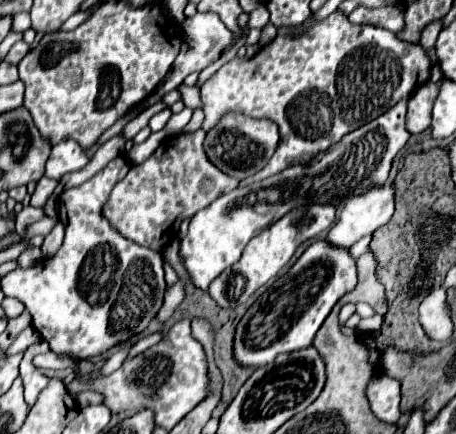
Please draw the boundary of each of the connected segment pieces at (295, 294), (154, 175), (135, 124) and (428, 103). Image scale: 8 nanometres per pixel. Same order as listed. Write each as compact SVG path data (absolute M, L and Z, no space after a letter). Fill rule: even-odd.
M316 240L242 316L234 334L234 360L244 368L260 368L274 362L278 354L308 348L332 306L354 286L356 262L348 250L328 248L324 240Z
M196 130L196 132L188 132L188 134L176 134L176 136L168 136L160 142L160 146L152 152L152 156L142 162L142 164L136 164L130 168L128 176L118 182L104 206L104 216L124 234L128 236L130 240L146 246L146 248L152 248L152 250L164 250L164 260L176 270L178 274L178 284L174 284L172 288L166 290L166 296L164 296L164 304L158 312L158 318L160 322L166 322L174 312L176 308L182 304L184 300L184 288L186 284L190 282L190 276L188 276L188 270L186 266L182 266L182 258L180 258L180 238L176 238L178 234L178 224L184 220L184 218L192 218L198 210L206 208L210 202L214 202L218 196L234 190L230 188L230 184L226 182L226 176L224 172L220 172L206 156L204 152L204 138L206 138L206 132L204 130Z
M156 102L154 106L150 106L150 108L146 108L142 114L138 114L134 120L130 120L126 126L124 126L124 130L122 130L122 136L126 138L126 140L130 140L130 138L134 138L144 126L148 126L148 120L156 114L156 112L160 112L162 108L166 108L162 102Z
M420 86L408 100L408 130L412 134L418 134L422 130L428 130L428 122L430 122L430 112L432 112L432 104L434 98L438 96L440 86Z

